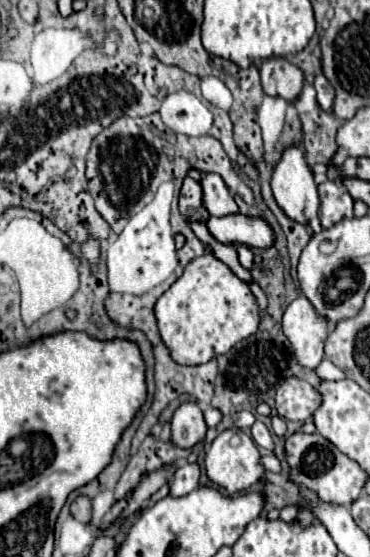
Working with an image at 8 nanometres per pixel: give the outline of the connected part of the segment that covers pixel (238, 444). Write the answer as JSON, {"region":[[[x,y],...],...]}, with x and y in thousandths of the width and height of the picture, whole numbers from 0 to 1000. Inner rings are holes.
{"region":[[[641,768],[592,776],[554,815],[554,847],[576,869],[608,876],[619,887],[657,883],[673,873],[695,869],[711,855],[711,840],[700,833],[700,811],[695,811],[695,801],[678,790],[678,783],[668,783],[662,776],[651,776]]]}

